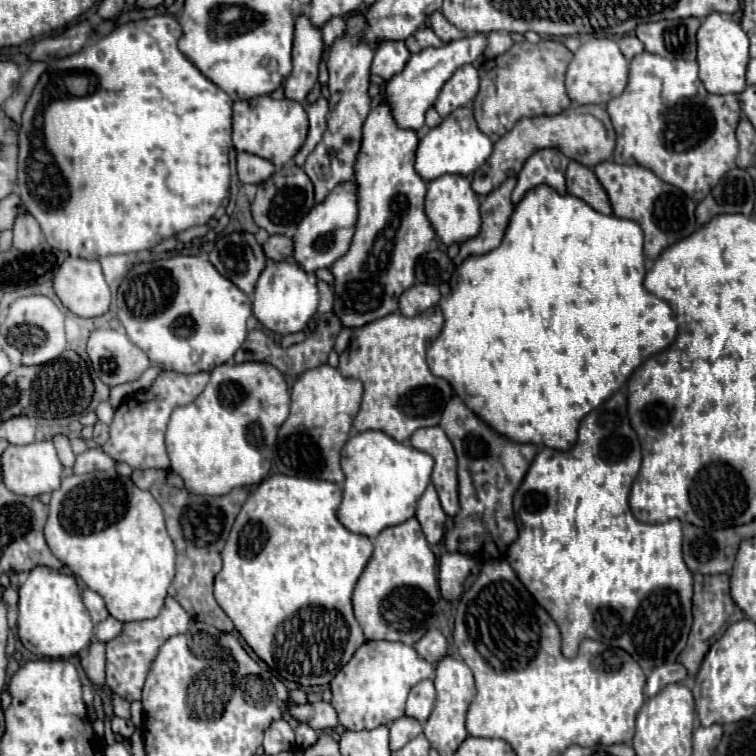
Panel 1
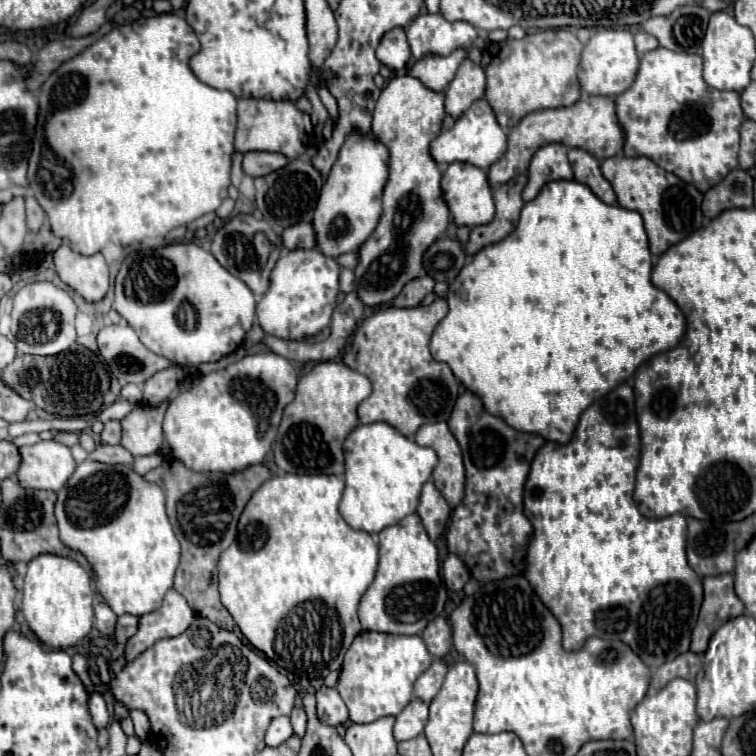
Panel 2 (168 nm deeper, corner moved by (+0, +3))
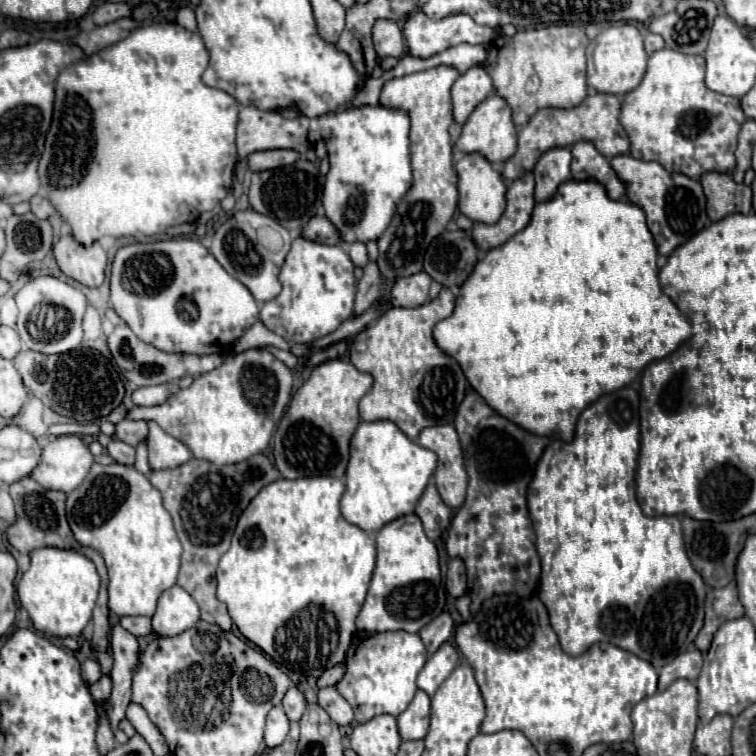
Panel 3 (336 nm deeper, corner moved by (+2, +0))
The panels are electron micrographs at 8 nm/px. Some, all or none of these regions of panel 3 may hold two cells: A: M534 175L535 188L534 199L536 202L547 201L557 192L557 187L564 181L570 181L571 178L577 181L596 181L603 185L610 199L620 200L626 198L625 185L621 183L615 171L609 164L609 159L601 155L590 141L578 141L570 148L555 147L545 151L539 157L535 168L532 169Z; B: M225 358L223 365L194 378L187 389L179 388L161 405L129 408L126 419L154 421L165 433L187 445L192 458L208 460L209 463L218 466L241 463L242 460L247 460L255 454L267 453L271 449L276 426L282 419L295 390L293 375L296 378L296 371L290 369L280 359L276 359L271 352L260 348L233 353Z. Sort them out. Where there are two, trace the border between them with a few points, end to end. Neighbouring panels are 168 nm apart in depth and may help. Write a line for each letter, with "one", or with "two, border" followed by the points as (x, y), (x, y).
A: two, border (570, 148), (569, 170), (572, 177)
B: one

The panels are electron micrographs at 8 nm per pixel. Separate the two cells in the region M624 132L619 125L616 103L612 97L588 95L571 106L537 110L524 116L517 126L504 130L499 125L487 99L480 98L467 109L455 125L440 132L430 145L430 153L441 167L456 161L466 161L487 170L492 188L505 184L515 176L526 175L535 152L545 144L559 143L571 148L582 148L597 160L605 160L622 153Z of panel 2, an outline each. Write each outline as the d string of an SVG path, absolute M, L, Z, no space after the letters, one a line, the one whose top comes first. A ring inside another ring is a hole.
M599 95L583 96L571 106L531 112L524 116L517 126L507 130L507 140L505 154L487 170L492 188L505 184L515 176L526 175L535 152L545 144L559 143L568 149L582 148L601 162L622 153L625 142L614 99Z
M484 97L471 104L467 111L456 119L455 125L451 129L440 132L434 143L430 145L430 153L441 167L449 165L451 162L466 161L488 170L505 154L507 145L507 130L499 125L494 108Z

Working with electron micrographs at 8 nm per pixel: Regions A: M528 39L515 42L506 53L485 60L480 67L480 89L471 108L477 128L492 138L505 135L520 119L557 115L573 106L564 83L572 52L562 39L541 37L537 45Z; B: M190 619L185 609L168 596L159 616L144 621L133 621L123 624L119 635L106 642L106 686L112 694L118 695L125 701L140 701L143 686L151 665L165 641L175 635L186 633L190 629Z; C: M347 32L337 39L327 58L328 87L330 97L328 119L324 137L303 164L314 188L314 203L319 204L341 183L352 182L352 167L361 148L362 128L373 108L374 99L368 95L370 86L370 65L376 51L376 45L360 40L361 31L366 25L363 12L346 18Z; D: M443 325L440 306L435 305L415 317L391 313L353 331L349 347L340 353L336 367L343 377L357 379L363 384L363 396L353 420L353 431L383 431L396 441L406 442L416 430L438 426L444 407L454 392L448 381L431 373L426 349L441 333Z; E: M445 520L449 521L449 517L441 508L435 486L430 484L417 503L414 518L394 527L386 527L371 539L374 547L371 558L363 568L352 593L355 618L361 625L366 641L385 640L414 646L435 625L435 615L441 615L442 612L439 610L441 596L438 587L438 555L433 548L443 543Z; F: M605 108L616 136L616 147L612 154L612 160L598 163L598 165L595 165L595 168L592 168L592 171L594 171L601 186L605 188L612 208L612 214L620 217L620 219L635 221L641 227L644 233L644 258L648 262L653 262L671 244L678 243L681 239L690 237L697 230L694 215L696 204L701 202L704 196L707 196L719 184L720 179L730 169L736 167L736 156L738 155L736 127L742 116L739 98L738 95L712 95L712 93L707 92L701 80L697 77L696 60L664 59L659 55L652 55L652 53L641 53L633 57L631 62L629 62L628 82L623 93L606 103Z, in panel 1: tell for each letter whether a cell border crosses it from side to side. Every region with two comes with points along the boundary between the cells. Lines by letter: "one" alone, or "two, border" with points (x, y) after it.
A: one
B: one
C: one
D: one
E: two, border (414, 518), (419, 523), (426, 541), (433, 547)
F: two, border (612, 160), (620, 163), (637, 163), (650, 168), (659, 178), (677, 186), (696, 203)

